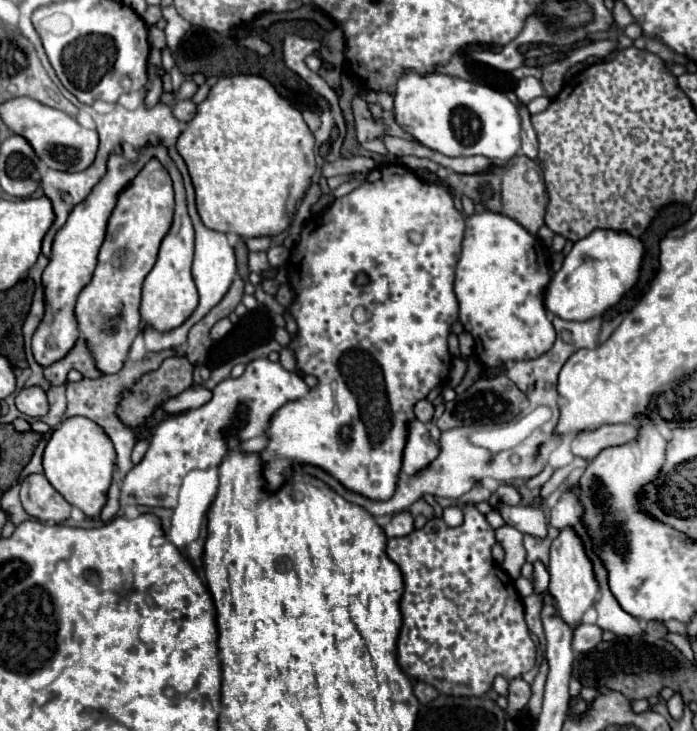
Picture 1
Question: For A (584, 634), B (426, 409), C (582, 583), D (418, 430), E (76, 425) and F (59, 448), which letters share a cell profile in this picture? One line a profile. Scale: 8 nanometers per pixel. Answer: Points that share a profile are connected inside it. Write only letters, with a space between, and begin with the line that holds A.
A
B
C
D
E F

